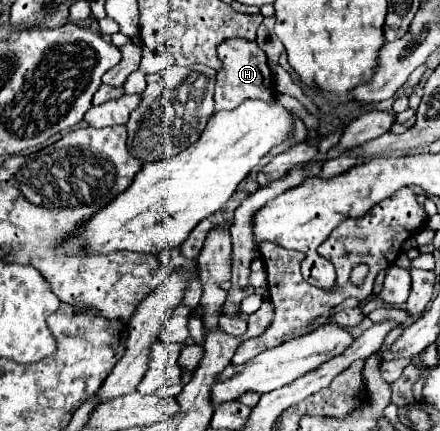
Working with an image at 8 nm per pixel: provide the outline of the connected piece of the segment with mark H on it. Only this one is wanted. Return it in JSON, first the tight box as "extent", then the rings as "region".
{"extent":[215,40,275,110],"region":[[[223,40],[217,46],[217,54],[223,62],[223,68],[217,72],[215,110],[233,110],[247,98],[269,100],[275,94],[274,77],[269,62],[256,41]]]}

